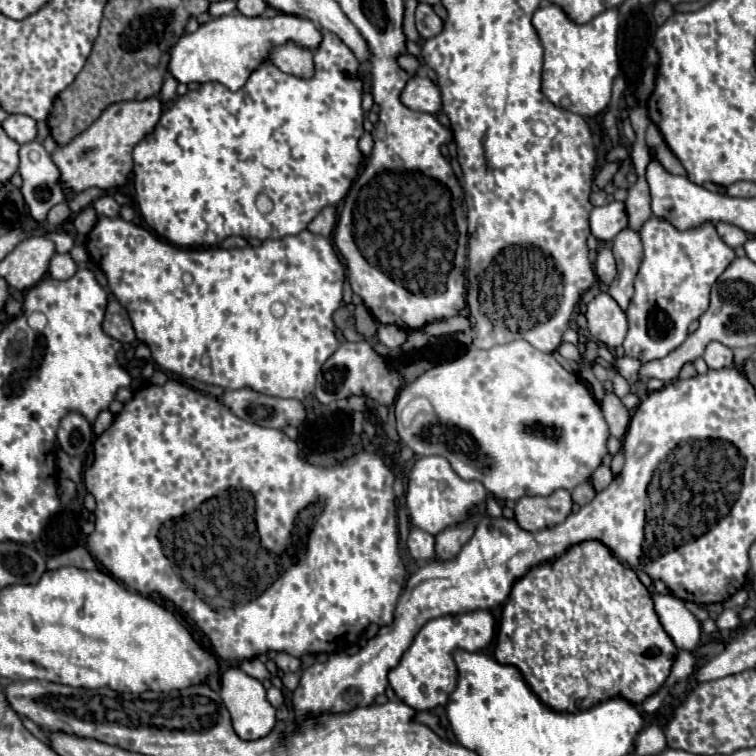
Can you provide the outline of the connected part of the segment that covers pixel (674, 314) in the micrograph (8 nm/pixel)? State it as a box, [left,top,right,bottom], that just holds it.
[623,217,735,363]

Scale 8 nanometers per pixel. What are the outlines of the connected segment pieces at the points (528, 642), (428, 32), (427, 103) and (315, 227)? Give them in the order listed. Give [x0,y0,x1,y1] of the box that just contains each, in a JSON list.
[[495,541,677,713],[415,3,443,39],[401,75,441,115],[307,207,335,237]]

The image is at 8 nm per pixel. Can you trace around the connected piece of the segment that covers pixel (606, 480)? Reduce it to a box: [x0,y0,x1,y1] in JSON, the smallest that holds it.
[591,465,613,491]

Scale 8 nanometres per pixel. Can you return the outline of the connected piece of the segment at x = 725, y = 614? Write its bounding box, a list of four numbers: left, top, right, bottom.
[716,609,741,630]

